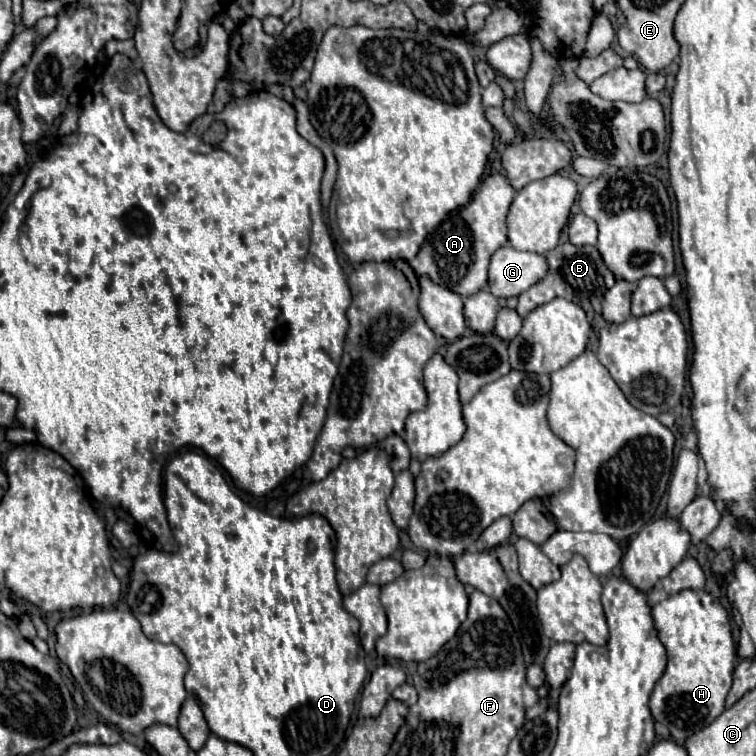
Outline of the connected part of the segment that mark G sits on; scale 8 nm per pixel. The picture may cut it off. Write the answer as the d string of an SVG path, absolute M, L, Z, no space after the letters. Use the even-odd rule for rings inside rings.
M504 245L490 259L488 289L494 297L518 297L540 281L544 273L548 273L548 263L542 255Z

